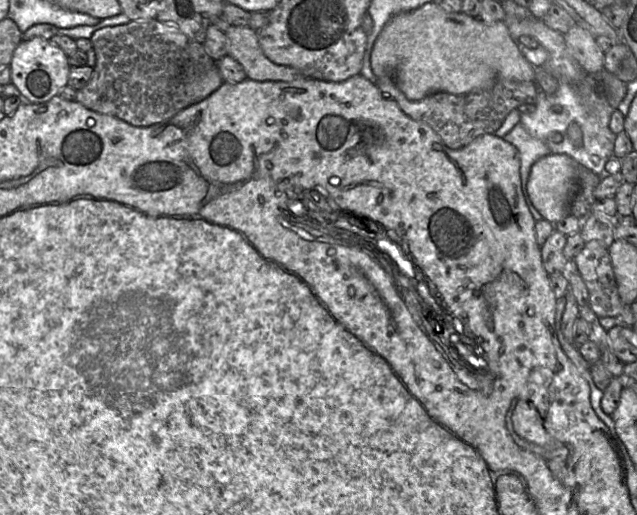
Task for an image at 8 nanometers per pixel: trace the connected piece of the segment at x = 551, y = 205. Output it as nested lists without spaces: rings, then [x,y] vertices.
[[[550,154],[540,158],[533,164],[526,190],[530,201],[543,219],[555,225],[569,215],[573,186],[580,168],[584,167],[580,167],[574,159],[565,154]]]

